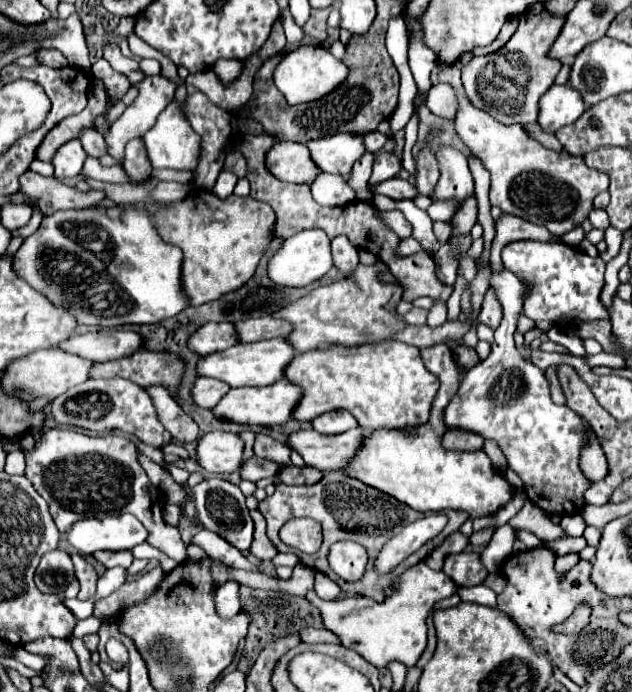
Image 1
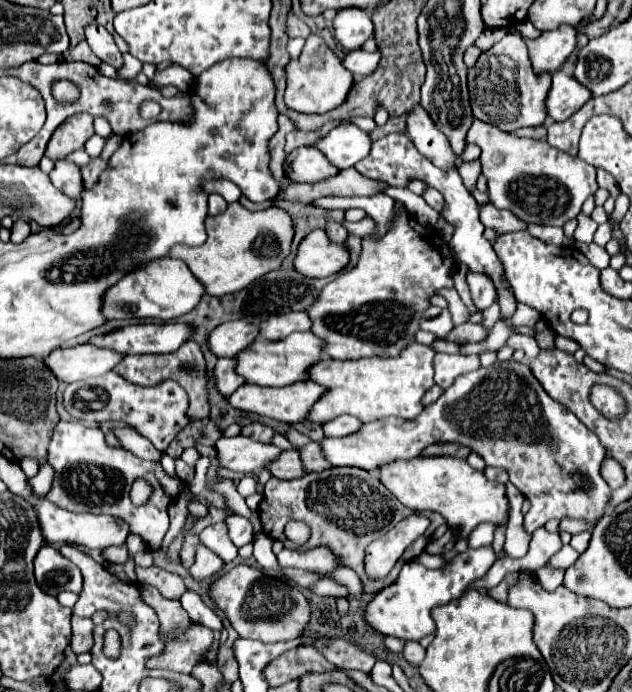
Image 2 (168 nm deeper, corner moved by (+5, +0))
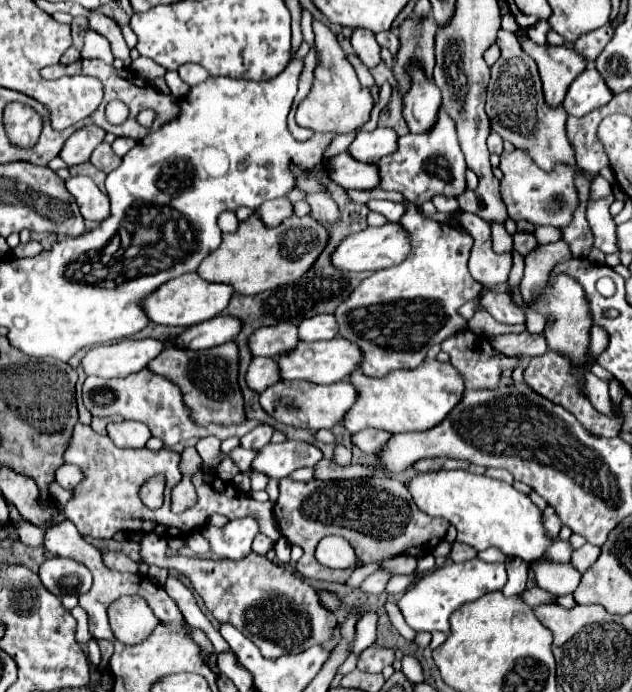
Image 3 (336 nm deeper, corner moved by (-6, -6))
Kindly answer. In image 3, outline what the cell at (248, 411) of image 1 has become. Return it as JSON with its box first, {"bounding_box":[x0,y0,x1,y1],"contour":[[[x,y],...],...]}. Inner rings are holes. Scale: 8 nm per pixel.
{"bounding_box":[259,381,357,431],"contour":[[[279,381],[267,387],[259,399],[261,407],[269,415],[273,415],[275,421],[311,431],[333,429],[337,423],[343,421],[343,417],[355,405],[355,401],[357,401],[357,391],[349,381],[339,381],[333,385],[317,385],[311,381]]]}

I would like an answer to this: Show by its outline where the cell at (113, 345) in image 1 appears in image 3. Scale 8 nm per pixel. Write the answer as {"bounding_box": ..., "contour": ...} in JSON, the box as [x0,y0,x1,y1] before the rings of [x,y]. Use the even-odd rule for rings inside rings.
{"bounding_box":[173,315,243,349],"contour":[[[217,315],[195,327],[189,327],[173,345],[187,349],[207,349],[211,345],[223,345],[233,341],[243,327],[243,321],[231,315]]]}

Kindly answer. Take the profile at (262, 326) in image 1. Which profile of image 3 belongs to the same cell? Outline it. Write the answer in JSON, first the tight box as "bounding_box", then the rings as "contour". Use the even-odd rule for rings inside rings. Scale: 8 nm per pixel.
{"bounding_box":[299,315,339,341],"contour":[[[315,315],[305,319],[299,325],[299,339],[301,341],[319,341],[319,339],[333,339],[339,331],[335,315]]]}

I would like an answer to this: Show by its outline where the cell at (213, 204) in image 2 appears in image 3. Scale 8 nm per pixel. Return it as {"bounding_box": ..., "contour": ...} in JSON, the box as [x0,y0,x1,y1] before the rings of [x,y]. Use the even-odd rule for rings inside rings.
{"bounding_box":[219,213,239,233],"contour":[[[223,213],[219,217],[219,227],[223,233],[233,233],[237,229],[237,225],[239,225],[239,221],[237,221],[235,213]]]}

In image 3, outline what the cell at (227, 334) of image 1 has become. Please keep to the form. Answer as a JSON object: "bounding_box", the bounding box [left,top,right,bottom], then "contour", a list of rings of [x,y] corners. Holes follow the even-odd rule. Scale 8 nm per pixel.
{"bounding_box":[249,323,299,357],"contour":[[[279,323],[271,327],[261,327],[249,339],[249,347],[253,355],[259,357],[277,357],[287,351],[293,351],[299,343],[297,327],[293,323]]]}

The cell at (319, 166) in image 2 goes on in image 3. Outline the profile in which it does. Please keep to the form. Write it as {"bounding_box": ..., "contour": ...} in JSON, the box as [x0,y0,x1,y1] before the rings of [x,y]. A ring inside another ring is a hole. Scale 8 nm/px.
{"bounding_box":[331,153,381,189],"contour":[[[339,153],[331,159],[331,179],[343,189],[373,189],[381,177],[375,163],[363,163],[349,153]]]}

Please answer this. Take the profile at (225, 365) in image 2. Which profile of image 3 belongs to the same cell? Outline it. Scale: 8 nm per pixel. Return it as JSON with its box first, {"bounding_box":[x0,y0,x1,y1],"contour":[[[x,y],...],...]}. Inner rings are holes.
{"bounding_box":[247,357,281,391],"contour":[[[253,357],[249,371],[247,371],[247,385],[253,391],[265,391],[269,385],[277,383],[281,379],[277,359],[273,357]]]}

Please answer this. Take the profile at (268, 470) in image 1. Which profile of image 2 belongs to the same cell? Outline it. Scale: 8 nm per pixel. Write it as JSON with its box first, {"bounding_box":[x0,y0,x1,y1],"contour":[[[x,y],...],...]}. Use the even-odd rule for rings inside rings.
{"bounding_box":[266,449,304,479],"contour":[[[296,449],[280,453],[280,457],[274,459],[266,469],[272,473],[272,477],[278,477],[278,479],[296,479],[304,475],[300,465],[300,455]]]}

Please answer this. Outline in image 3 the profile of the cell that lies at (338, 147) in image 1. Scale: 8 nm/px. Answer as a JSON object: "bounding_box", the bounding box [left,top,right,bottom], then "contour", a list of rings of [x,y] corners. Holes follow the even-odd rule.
{"bounding_box":[349,127,397,163],"contour":[[[377,127],[375,131],[361,131],[349,145],[349,153],[363,163],[377,163],[381,157],[397,149],[397,133],[389,127]]]}

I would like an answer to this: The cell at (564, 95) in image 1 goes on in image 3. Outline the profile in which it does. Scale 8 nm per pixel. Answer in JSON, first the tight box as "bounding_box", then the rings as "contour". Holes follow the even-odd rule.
{"bounding_box":[563,69,613,117],"contour":[[[585,69],[569,87],[567,97],[563,101],[563,107],[567,111],[567,115],[575,115],[575,117],[583,117],[587,113],[591,113],[593,109],[603,107],[605,103],[609,103],[613,97],[611,89],[607,87],[605,79],[601,77],[601,73],[597,69]]]}

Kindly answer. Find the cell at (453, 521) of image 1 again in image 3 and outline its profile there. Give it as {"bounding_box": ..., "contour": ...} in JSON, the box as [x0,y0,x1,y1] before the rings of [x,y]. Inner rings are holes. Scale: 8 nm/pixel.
{"bounding_box":[275,477,449,581],"contour":[[[393,477],[373,479],[345,479],[345,481],[293,481],[279,479],[279,499],[275,503],[275,519],[281,525],[283,537],[289,543],[303,547],[303,557],[297,561],[297,571],[303,577],[317,581],[347,581],[353,569],[329,569],[315,559],[319,539],[327,535],[341,535],[353,547],[361,563],[379,561],[391,555],[423,557],[443,541],[449,523],[441,517],[425,515],[413,501],[405,483]]]}

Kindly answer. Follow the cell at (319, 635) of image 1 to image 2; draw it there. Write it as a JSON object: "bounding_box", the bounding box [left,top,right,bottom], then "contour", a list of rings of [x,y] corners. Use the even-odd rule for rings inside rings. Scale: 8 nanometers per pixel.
{"bounding_box":[314,637,376,673],"contour":[[[318,637],[314,641],[314,649],[322,653],[332,665],[344,669],[358,669],[362,673],[370,673],[376,659],[364,653],[358,645],[348,643],[346,639],[332,639],[332,637]]]}

